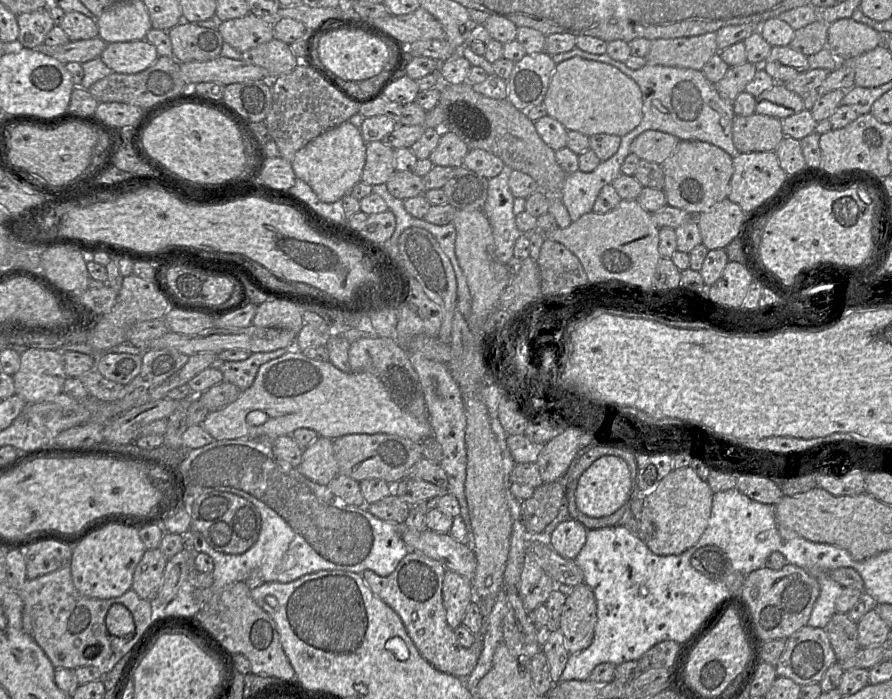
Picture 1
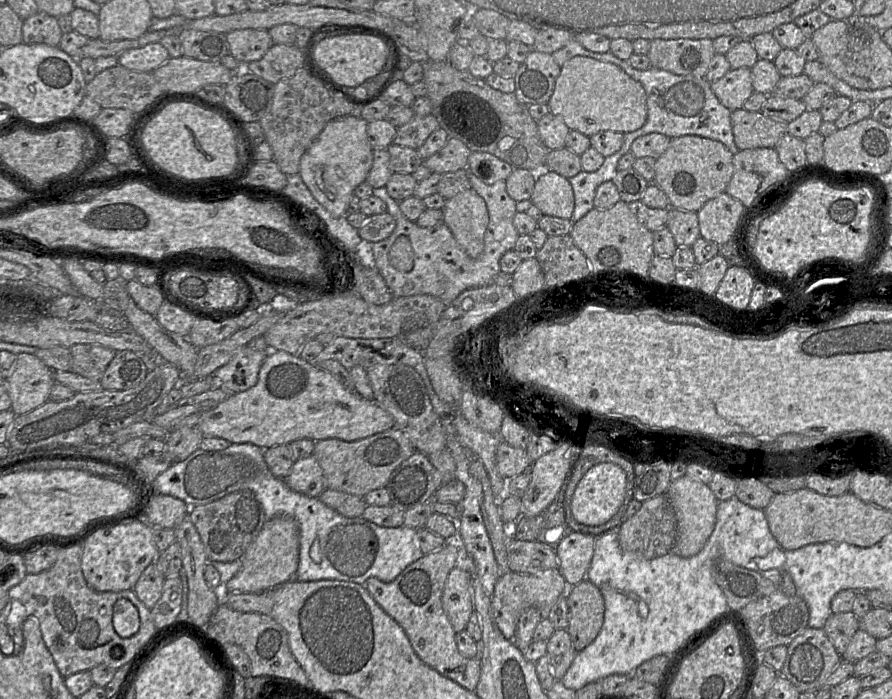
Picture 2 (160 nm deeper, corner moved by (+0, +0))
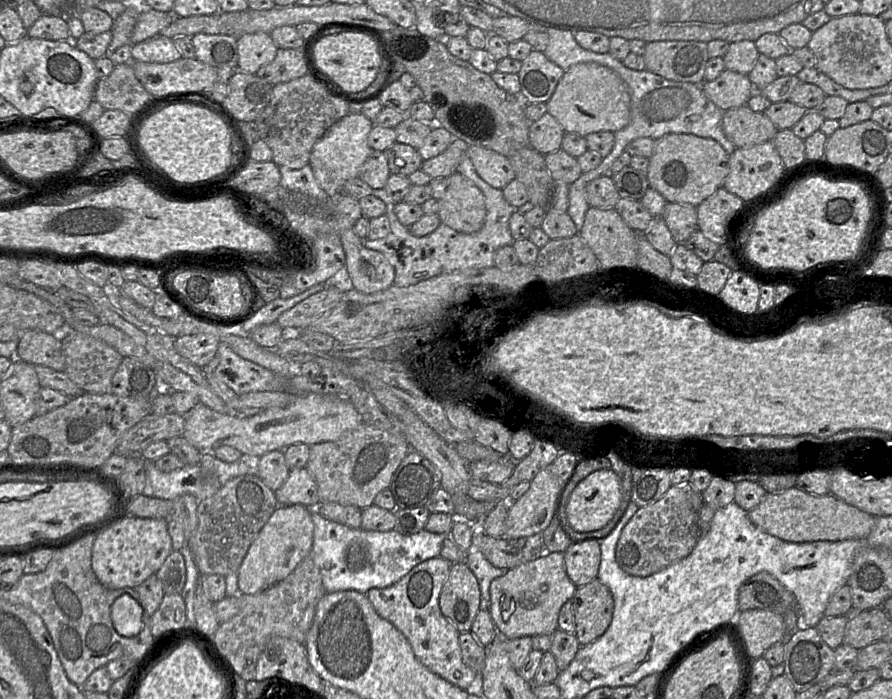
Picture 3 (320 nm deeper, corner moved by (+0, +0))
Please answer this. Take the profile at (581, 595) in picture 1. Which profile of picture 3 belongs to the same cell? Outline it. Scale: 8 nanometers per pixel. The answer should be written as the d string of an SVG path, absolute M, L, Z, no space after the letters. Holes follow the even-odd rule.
M597 578L576 587L572 597L574 634L582 646L599 638L607 630L612 620L614 600L610 589Z

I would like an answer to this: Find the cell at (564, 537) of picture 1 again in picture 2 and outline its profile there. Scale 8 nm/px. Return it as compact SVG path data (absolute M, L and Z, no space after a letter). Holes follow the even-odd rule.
M571 532L557 545L558 569L569 587L586 578L598 536Z

